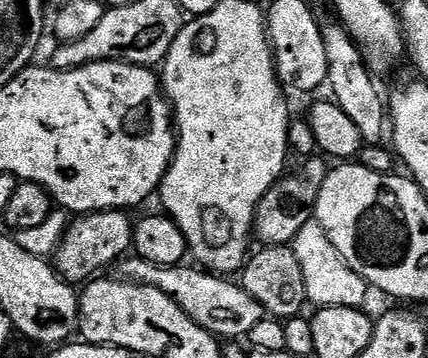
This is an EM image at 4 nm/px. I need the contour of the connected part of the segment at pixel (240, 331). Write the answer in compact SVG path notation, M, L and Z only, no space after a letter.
M128 255L119 262L119 276L135 285L149 285L162 291L190 317L198 327L217 339L244 339L265 316L264 308L244 290L244 286L224 275L207 272L188 263L171 265L165 269L161 265L146 263L146 259Z

